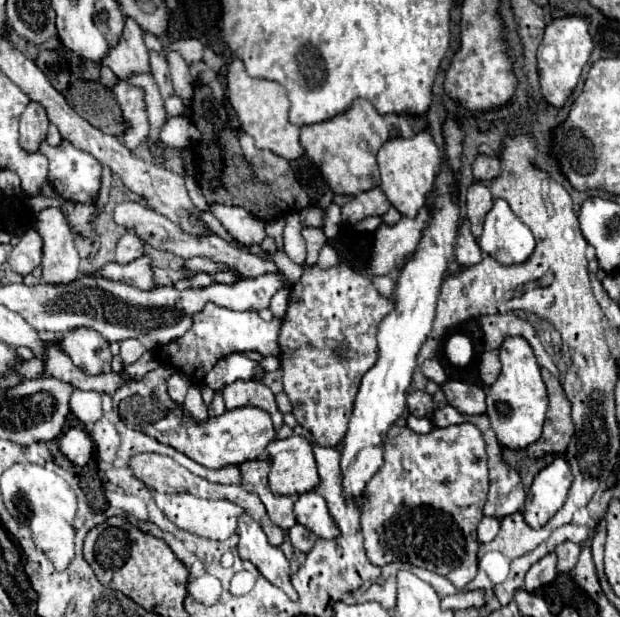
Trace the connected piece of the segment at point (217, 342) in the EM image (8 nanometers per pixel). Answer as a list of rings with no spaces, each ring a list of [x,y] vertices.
[[[209,302],[199,314],[195,314],[193,326],[191,330],[187,330],[187,334],[183,334],[183,338],[175,338],[175,342],[155,348],[155,358],[159,358],[159,362],[163,364],[173,366],[177,372],[183,372],[193,386],[201,386],[211,366],[215,366],[215,362],[229,352],[257,350],[263,356],[279,356],[279,326],[279,318],[265,322],[255,310],[227,310],[223,306],[215,306],[213,302]]]

